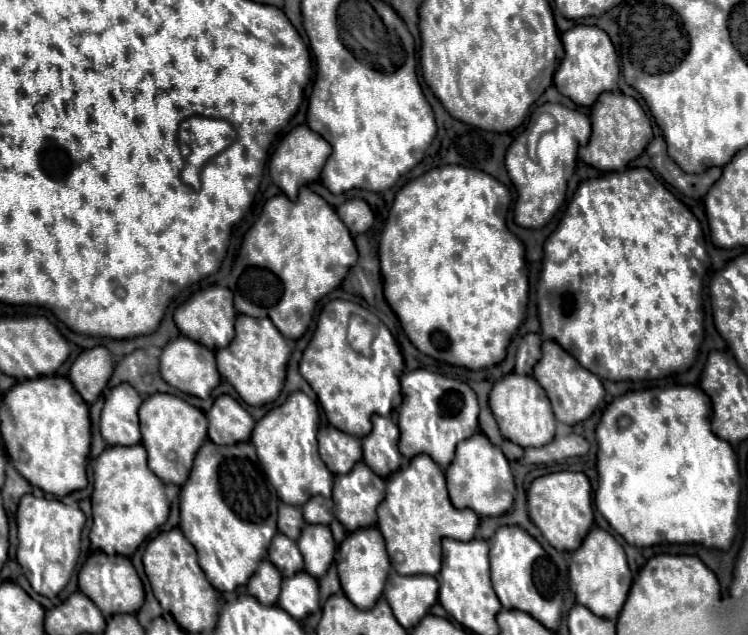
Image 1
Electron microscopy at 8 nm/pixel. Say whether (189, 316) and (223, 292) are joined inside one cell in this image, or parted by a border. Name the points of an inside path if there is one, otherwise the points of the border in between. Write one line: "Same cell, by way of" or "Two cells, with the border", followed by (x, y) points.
Same cell, by way of (188, 311), (198, 303)

